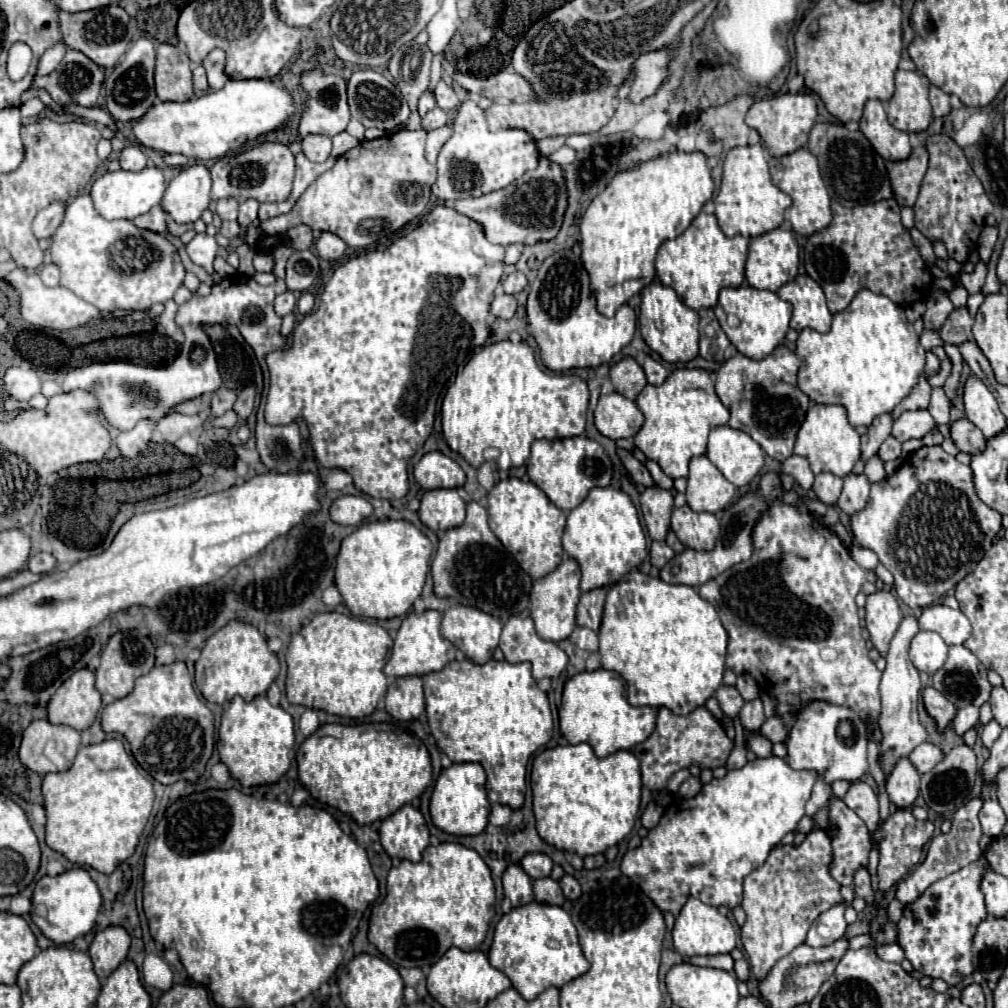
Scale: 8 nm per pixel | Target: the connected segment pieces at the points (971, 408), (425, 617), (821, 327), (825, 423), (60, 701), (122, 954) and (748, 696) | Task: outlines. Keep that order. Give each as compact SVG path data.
M971 375L963 385L963 403L965 403L965 415L971 423L975 423L985 437L997 435L1001 429L1005 429L1007 419L997 407L997 401L993 393L987 389L987 385Z
M427 609L423 611L421 615L417 613L409 613L399 631L397 631L397 637L395 637L395 645L391 649L391 657L389 661L385 663L383 671L387 677L407 677L407 675L425 675L425 673L431 673L431 671L439 671L443 669L449 661L455 659L455 645L451 645L451 641L443 639L441 635L441 613L439 611L433 611L433 609Z
M797 275L777 293L779 297L783 297L793 305L793 315L791 315L793 329L803 331L805 327L811 327L819 333L827 333L831 329L833 315L827 309L825 293L809 275Z
M815 403L807 411L807 417L797 433L795 453L809 459L815 475L821 471L829 471L829 473L839 475L839 477L845 477L847 473L851 473L855 461L861 457L861 445L859 445L859 433L849 423L847 411L843 409L843 405Z
M79 669L51 697L51 701L49 701L49 721L57 723L57 725L59 723L69 725L77 731L83 731L95 721L99 709L101 709L101 693L95 689L95 675L89 669Z
M107 927L101 929L91 947L89 947L89 955L93 959L95 965L95 973L99 979L107 979L117 965L127 957L131 945L131 937L123 927Z
M739 675L735 687L737 687L737 691L741 693L741 697L743 697L745 701L753 701L753 699L759 697L759 685L757 685L757 681L755 681L753 677Z

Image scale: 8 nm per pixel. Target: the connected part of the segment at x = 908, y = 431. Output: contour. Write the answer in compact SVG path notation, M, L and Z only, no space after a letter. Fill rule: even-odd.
M915 409L915 411L903 411L899 419L893 425L893 437L897 437L901 443L907 439L921 439L935 427L935 421L927 409Z

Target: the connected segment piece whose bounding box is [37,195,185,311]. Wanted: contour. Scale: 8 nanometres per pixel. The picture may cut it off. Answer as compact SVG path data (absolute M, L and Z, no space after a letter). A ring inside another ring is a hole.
M77 195L67 205L63 223L51 237L51 259L43 259L43 264L37 268L43 269L47 263L59 265L57 285L67 287L87 303L109 311L133 311L147 309L155 303L165 303L173 297L185 277L185 267L179 259L179 253L165 235L139 229L133 221L103 219L95 211L89 195ZM131 239L135 245L117 245L125 241L129 243Z

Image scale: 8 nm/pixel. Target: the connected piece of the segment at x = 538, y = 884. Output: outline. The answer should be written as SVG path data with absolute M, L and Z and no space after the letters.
M543 877L543 879L535 881L533 883L533 893L535 893L535 901L539 901L539 903L563 905L563 901L565 901L563 891L559 889L559 883L549 879L549 877Z

